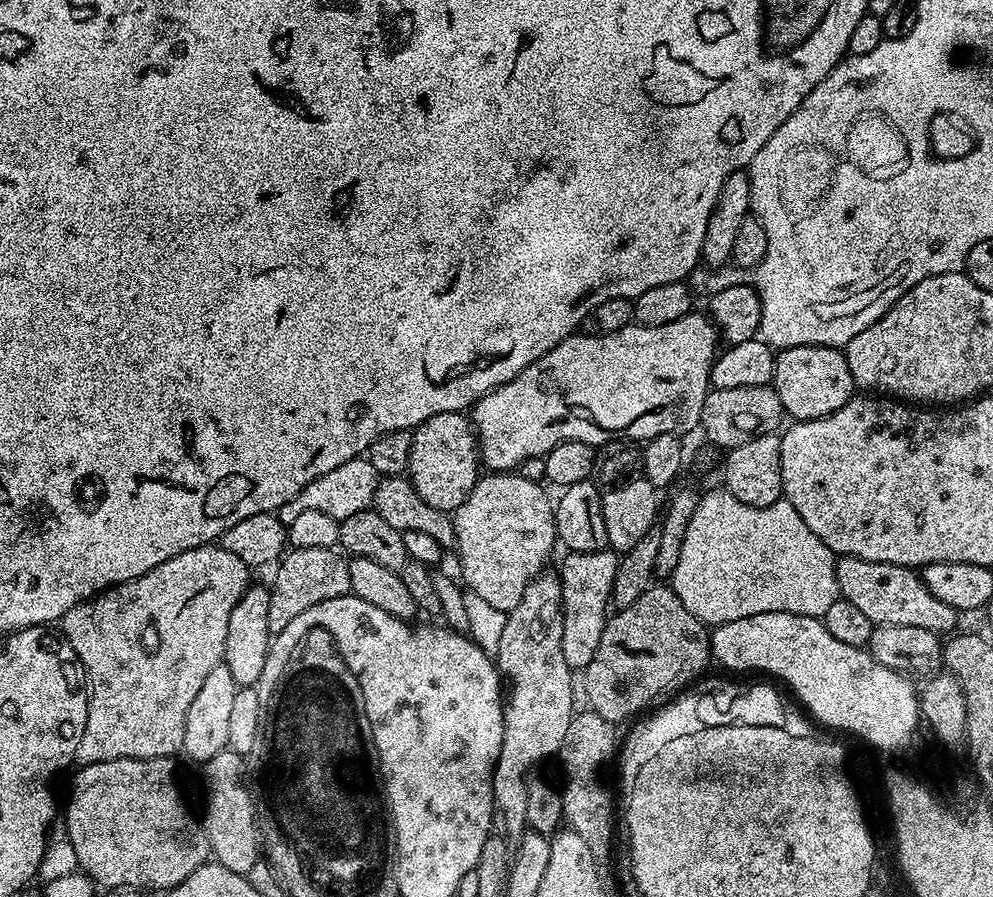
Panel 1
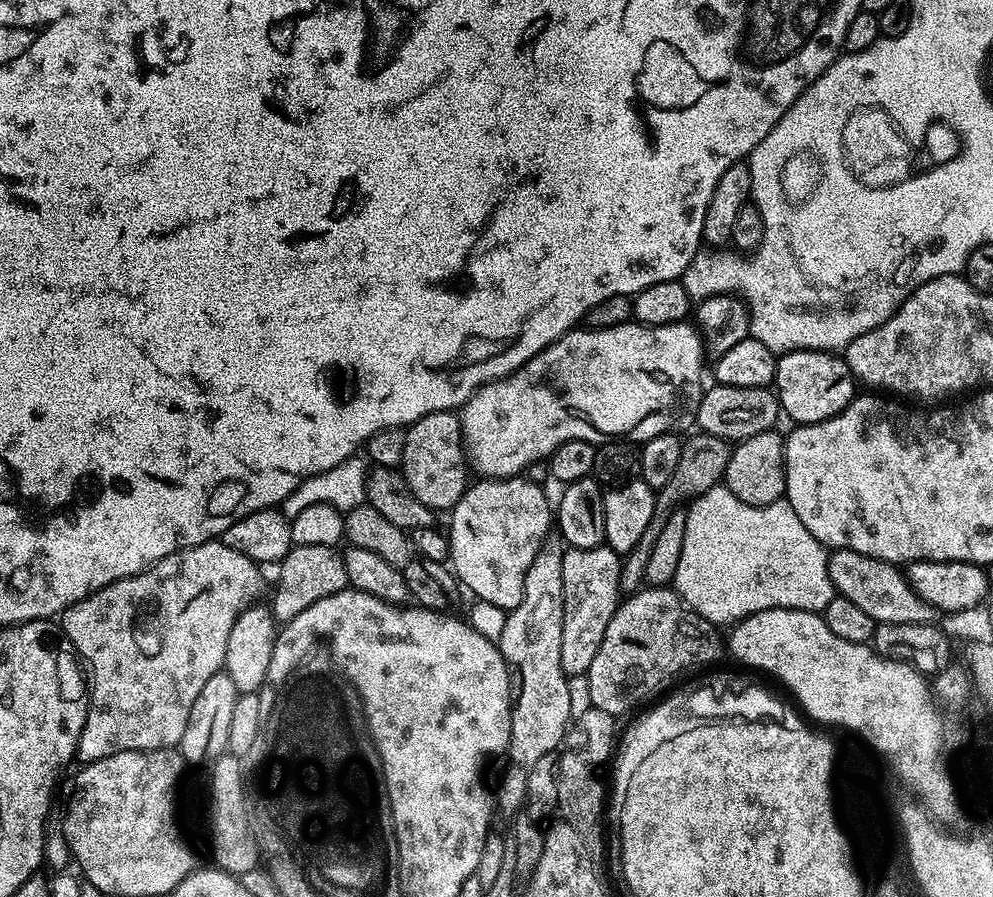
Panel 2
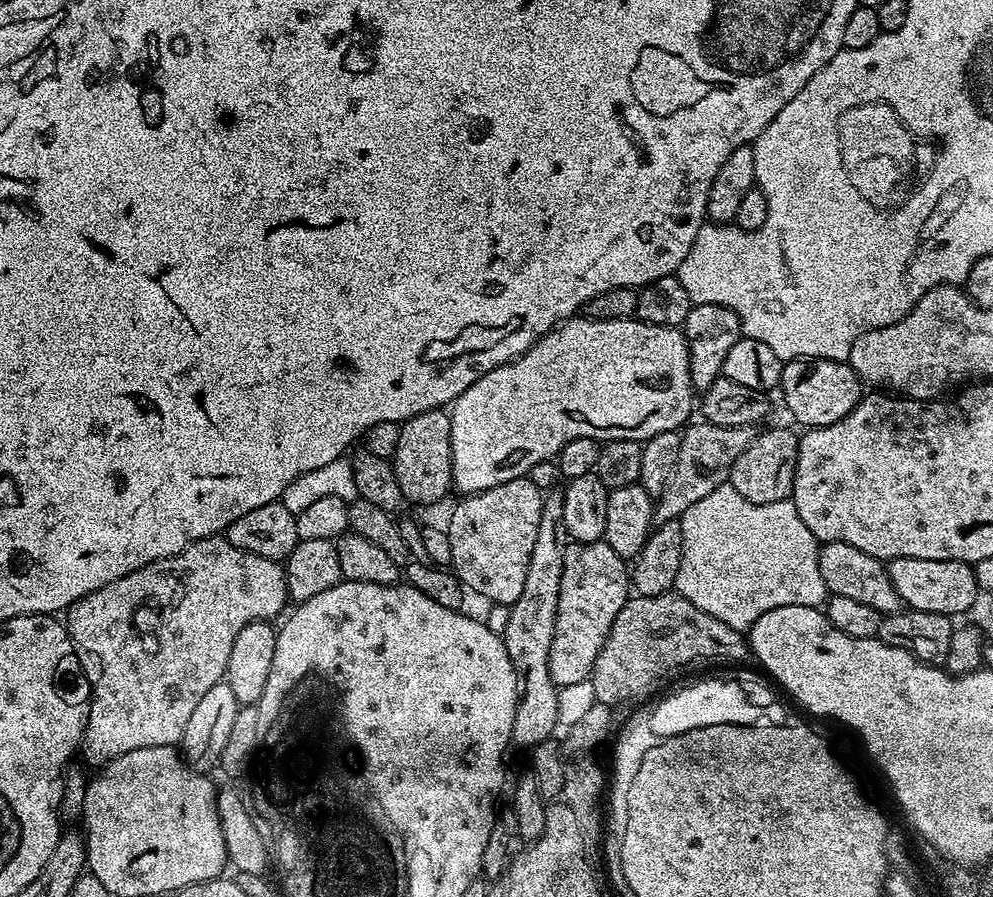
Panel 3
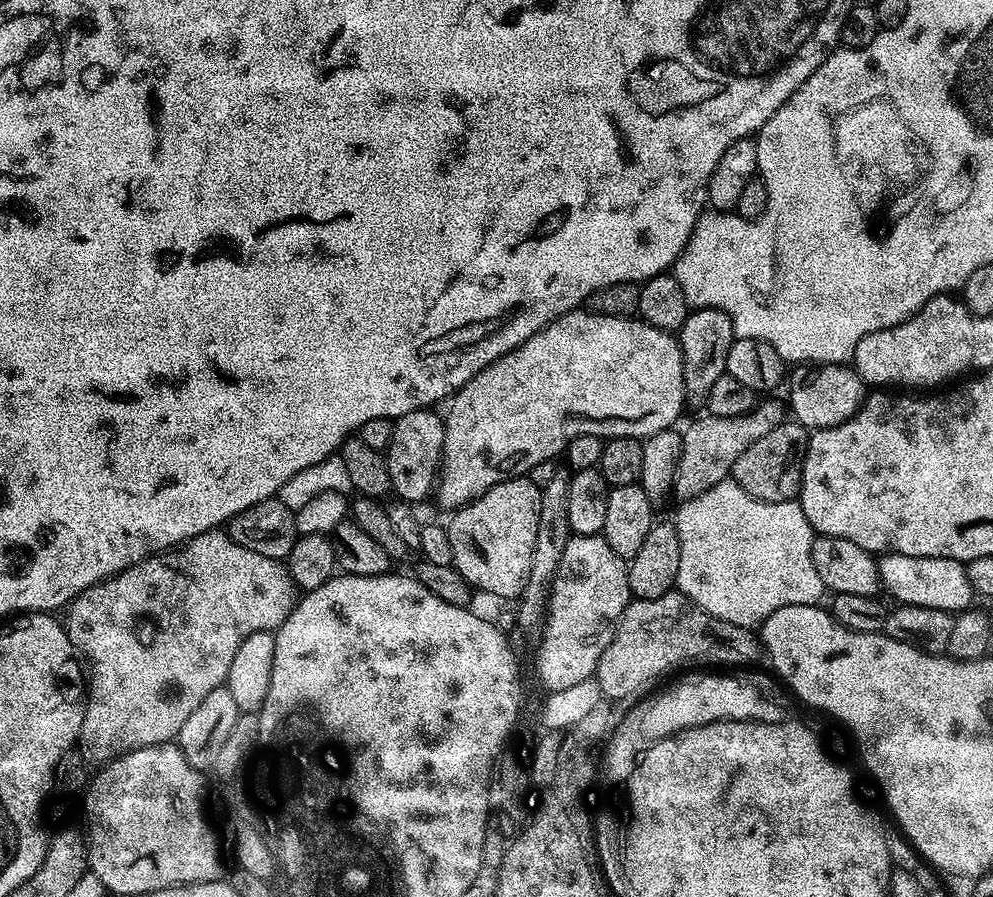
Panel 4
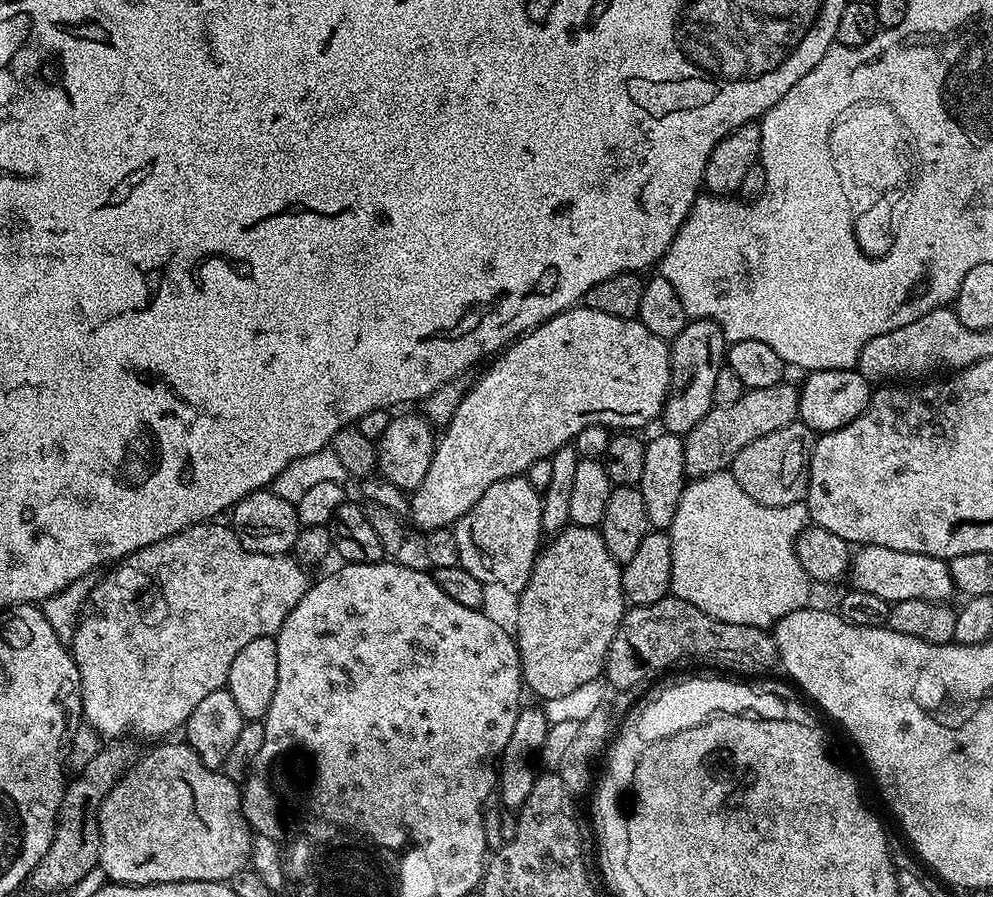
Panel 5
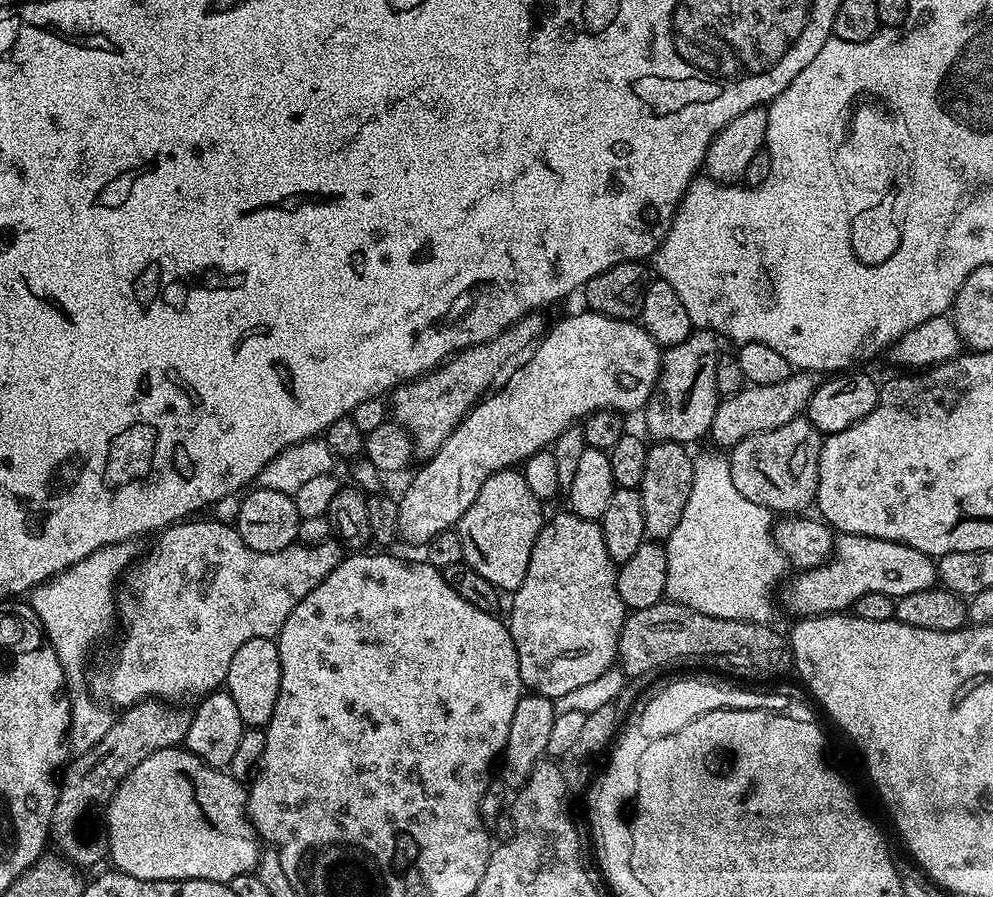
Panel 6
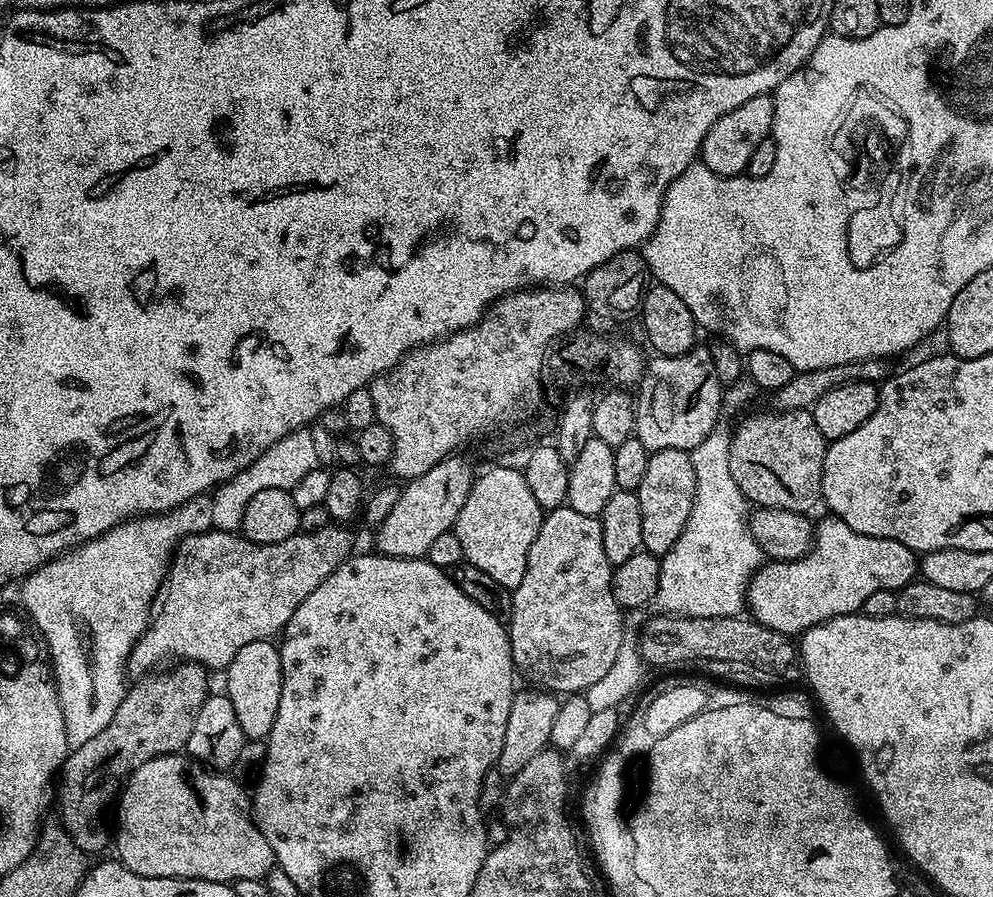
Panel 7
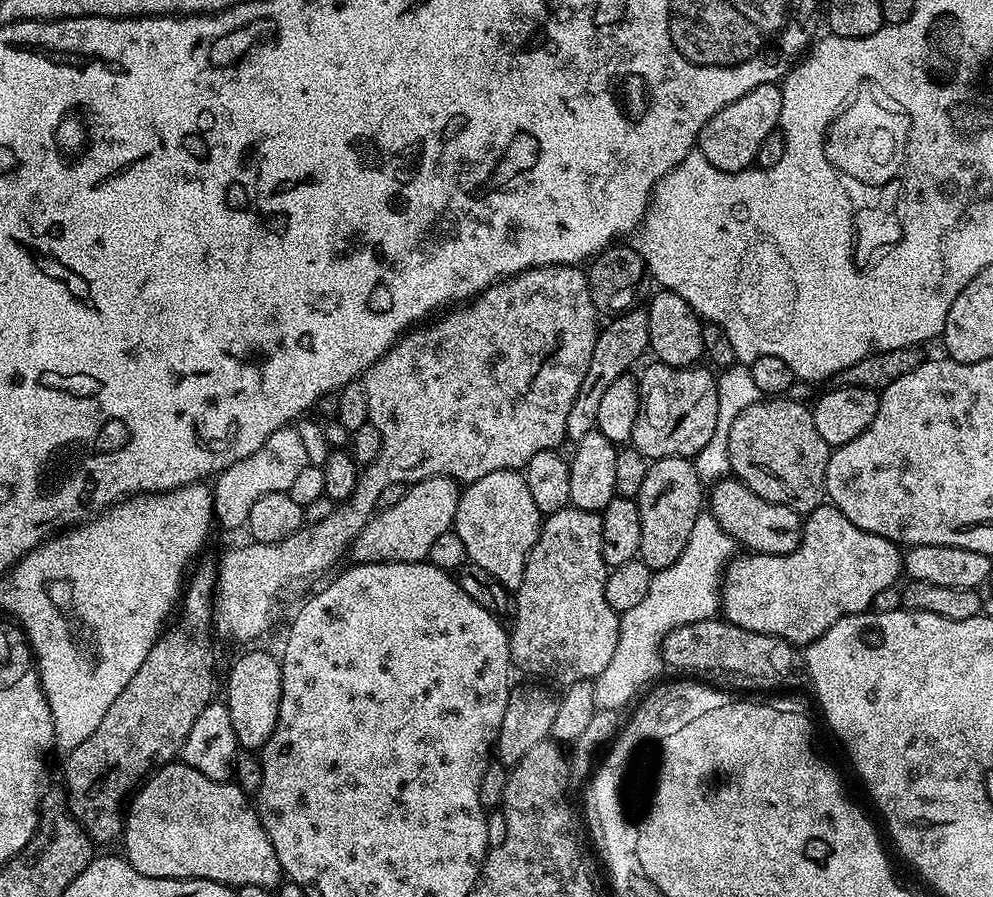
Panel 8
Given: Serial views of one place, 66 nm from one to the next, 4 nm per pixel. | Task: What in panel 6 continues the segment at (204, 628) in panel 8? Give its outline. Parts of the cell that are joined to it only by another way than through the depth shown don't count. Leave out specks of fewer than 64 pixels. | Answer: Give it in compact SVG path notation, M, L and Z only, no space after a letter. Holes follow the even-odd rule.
M155 698L141 700L139 704L132 704L123 709L113 719L102 739L85 747L80 752L81 756L76 761L73 759L63 769L50 833L51 843L54 848L56 844L55 851L63 859L81 870L87 870L92 864L107 857L108 837L102 821L105 819L112 795L118 790L126 774L130 774L130 770L138 766L138 762L150 758L150 754L158 750L181 747L188 739L191 721L192 712L184 709L184 706L173 706Z

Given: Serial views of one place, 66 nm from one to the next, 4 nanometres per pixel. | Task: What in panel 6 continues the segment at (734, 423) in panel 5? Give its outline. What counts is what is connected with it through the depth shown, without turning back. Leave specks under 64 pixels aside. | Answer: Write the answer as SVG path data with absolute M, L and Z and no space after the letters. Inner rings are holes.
M793 374L782 382L769 385L747 385L733 396L725 397L716 408L714 422L709 432L711 440L724 447L731 448L755 433L777 429L795 419L799 419L806 411L812 397L814 380L808 374Z

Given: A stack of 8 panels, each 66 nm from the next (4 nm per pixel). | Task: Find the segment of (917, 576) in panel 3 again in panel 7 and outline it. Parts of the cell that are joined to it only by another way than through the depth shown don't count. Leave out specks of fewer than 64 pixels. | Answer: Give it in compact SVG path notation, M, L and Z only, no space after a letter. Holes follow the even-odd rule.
M825 515L821 524L817 523L812 538L812 548L797 560L773 560L761 566L748 584L746 608L751 619L770 630L778 630L783 636L796 638L806 630L833 620L835 616L851 616L863 609L866 598L877 590L896 592L904 588L918 576L918 556L911 548L902 546L890 538L874 538L870 534L858 534L850 530L846 522L837 516Z

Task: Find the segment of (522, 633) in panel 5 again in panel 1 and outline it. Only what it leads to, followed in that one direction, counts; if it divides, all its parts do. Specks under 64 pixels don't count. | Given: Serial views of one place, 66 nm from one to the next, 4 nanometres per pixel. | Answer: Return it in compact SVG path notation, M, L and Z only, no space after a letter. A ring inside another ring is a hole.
M601 550L568 552L565 557L558 567L564 599L562 658L566 658L569 668L583 670L590 658L594 658L594 650L598 650L598 642L602 642L602 630L608 625L618 556L611 550Z

